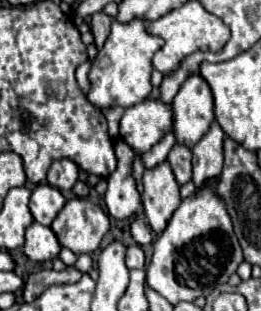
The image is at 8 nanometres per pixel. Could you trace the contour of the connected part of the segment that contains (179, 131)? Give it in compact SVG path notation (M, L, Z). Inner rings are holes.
M199 72L191 74L173 98L173 118L177 142L189 148L195 146L213 122L213 94Z

